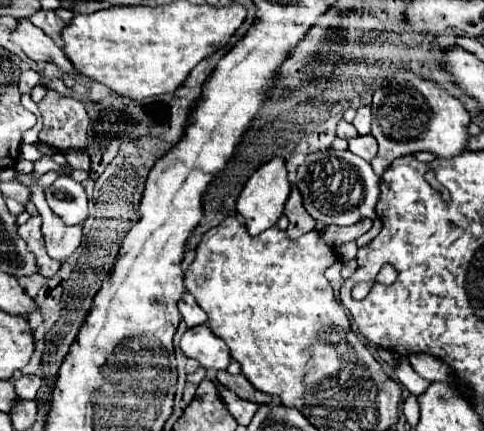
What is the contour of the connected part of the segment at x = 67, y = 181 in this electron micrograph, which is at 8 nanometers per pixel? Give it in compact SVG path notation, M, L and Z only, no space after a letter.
M58 177L44 189L50 209L68 225L82 225L88 217L86 191L72 177Z

